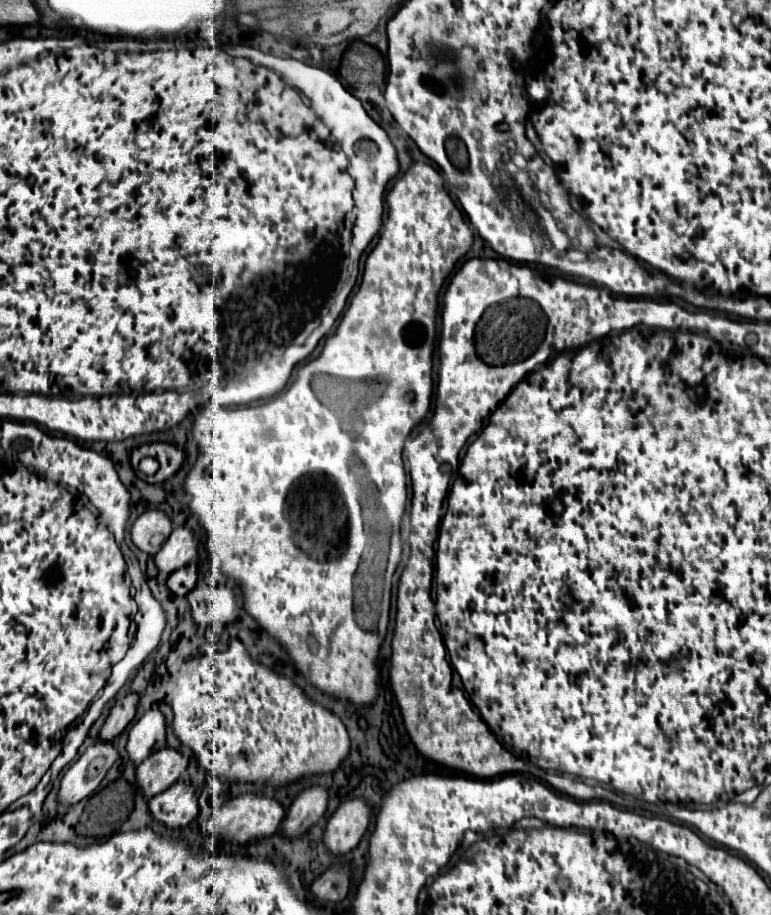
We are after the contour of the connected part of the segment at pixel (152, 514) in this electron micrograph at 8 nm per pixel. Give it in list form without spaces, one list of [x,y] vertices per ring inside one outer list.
[[[147,510],[135,520],[131,528],[133,544],[151,556],[159,552],[169,534],[171,534],[171,518],[161,510]]]

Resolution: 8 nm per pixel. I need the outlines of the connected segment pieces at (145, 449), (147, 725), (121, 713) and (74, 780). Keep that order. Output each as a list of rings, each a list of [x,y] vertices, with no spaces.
[[[153,442],[153,444],[143,444],[139,448],[135,448],[131,452],[131,464],[133,464],[133,470],[137,470],[139,466],[139,460],[145,458],[145,456],[151,456],[155,460],[159,460],[161,468],[155,476],[147,478],[143,476],[141,472],[137,476],[141,476],[145,482],[151,482],[151,484],[161,484],[165,480],[169,480],[171,476],[175,476],[181,466],[185,464],[185,450],[175,446],[175,444],[169,444],[169,442]]]
[[[147,710],[129,730],[127,752],[135,764],[141,764],[151,752],[165,746],[165,716],[159,710]]]
[[[129,692],[127,696],[123,696],[123,698],[119,698],[115,702],[115,706],[109,712],[107,722],[101,728],[101,738],[115,740],[129,726],[129,722],[135,718],[135,710],[137,710],[139,698],[141,698],[141,694]]]
[[[97,740],[95,744],[91,744],[81,754],[81,758],[65,772],[61,780],[59,800],[65,804],[75,804],[93,794],[117,756],[119,754],[115,742]]]

